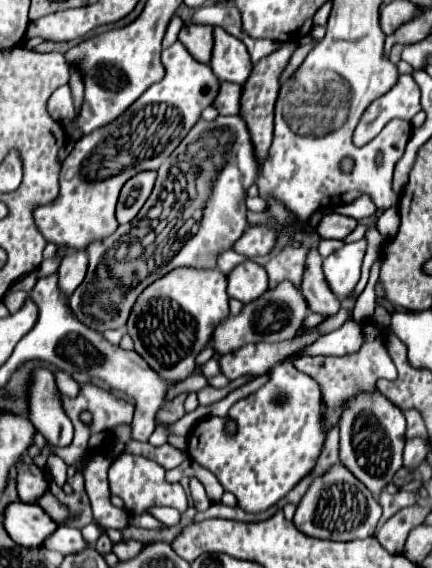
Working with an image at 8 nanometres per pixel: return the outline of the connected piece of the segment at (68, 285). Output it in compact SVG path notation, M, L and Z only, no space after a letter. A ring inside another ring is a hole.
M72 249L70 255L64 257L64 261L62 261L60 269L58 269L58 275L60 275L60 289L66 295L72 295L76 285L80 285L84 281L86 267L88 267L88 253L86 253L86 249L82 249L82 251Z

